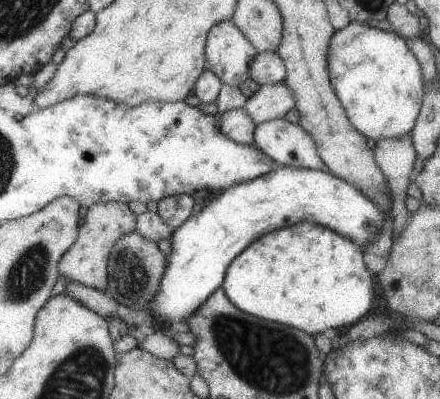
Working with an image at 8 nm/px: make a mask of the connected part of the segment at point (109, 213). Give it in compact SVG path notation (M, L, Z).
M108 201L94 203L84 208L82 220L83 225L78 229L77 239L58 261L59 274L65 275L70 282L106 291L108 285L107 265L111 249L121 237L136 231L137 216L129 208L129 205L118 201Z

